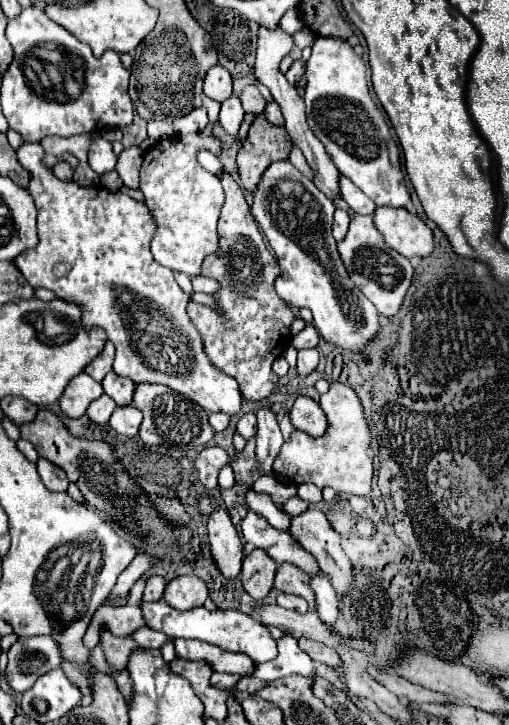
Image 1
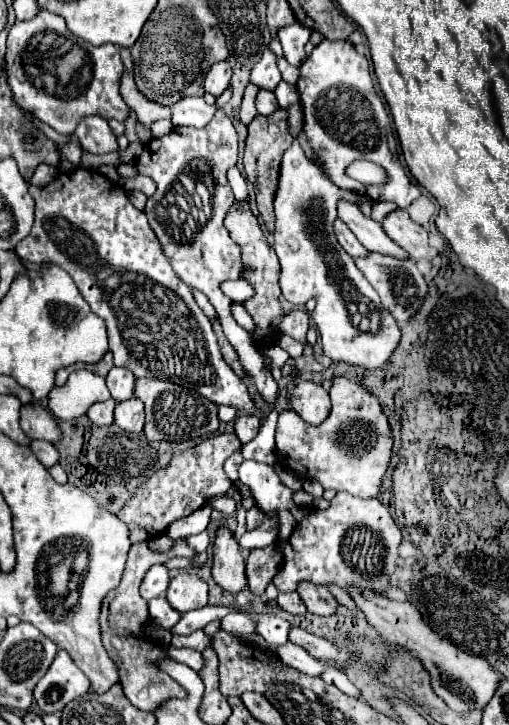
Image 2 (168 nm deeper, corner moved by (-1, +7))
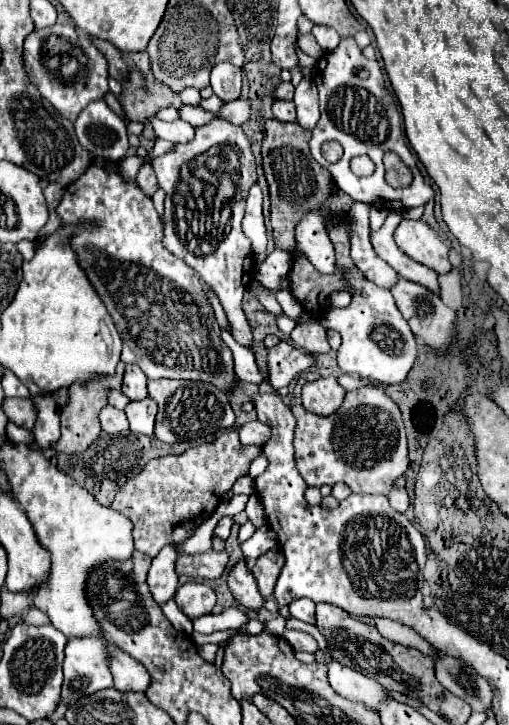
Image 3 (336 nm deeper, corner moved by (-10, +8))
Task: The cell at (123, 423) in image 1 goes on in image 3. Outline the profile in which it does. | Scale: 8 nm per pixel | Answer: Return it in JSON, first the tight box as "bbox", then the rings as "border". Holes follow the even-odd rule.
{"bbox":[125,399,157,435],"border":[[[143,399],[143,401],[131,401],[125,407],[127,419],[131,423],[133,433],[143,433],[143,435],[153,435],[153,425],[155,425],[155,415],[157,415],[157,403],[153,399]]]}

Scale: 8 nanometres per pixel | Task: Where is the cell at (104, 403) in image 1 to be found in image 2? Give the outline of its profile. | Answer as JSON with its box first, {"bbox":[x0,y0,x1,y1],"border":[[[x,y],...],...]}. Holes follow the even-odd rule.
{"bbox":[88,398,116,426],"border":[[[110,398],[106,402],[96,402],[90,406],[88,410],[88,418],[96,424],[96,426],[110,426],[112,424],[112,412],[114,412],[116,402]]]}

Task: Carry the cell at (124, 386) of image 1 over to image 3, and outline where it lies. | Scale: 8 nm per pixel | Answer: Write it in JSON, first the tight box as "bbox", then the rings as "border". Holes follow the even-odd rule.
{"bbox":[123,365,147,401],"border":[[[135,365],[125,367],[125,379],[123,379],[123,393],[131,401],[141,401],[147,397],[147,377],[143,371]]]}

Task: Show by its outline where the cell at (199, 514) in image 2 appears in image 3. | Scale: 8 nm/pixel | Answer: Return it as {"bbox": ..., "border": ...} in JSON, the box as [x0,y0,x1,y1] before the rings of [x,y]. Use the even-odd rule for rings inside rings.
{"bbox":[149,547,179,605],"border":[[[163,547],[163,551],[153,559],[151,569],[149,569],[149,589],[153,593],[155,601],[161,601],[159,605],[167,603],[169,599],[173,599],[179,581],[177,581],[177,573],[175,573],[175,551],[173,547]]]}

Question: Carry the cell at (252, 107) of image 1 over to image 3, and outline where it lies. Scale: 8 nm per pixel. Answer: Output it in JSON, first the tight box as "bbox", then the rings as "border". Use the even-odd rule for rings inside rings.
{"bbox":[273,101,297,123],"border":[[[275,101],[273,103],[273,115],[275,119],[287,123],[287,121],[297,121],[295,113],[295,103],[293,101]]]}

